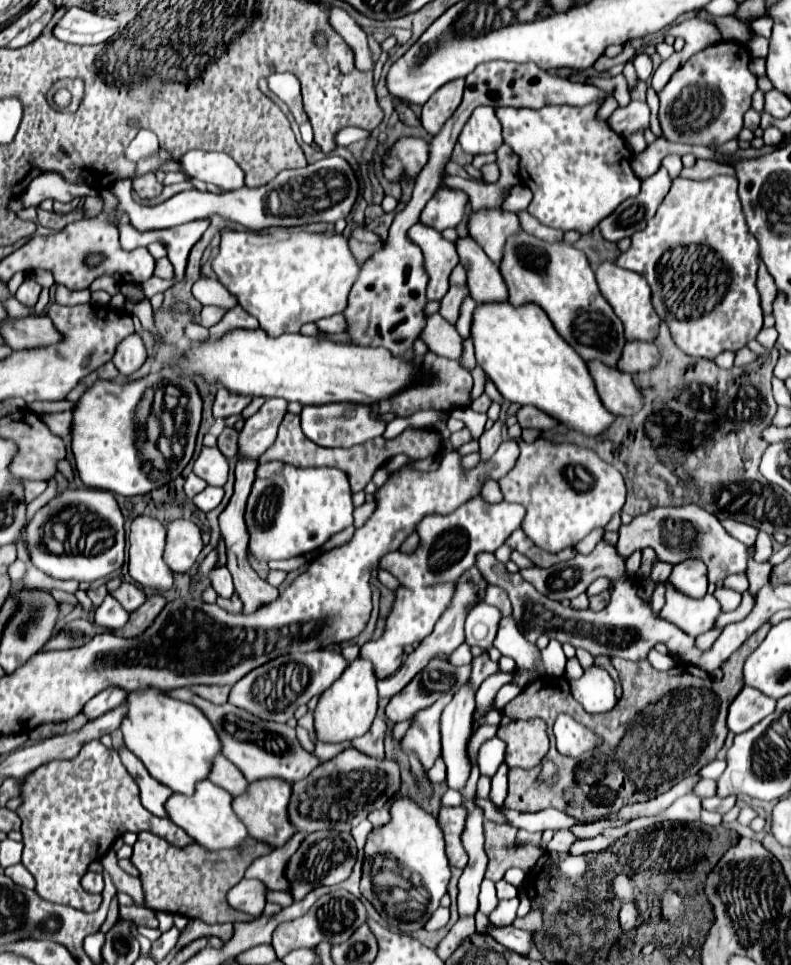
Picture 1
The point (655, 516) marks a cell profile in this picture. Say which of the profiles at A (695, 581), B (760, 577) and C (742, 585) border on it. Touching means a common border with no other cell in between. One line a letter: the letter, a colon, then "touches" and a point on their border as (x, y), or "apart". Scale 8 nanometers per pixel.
A: touches (700, 560)
B: touches (747, 559)
C: touches (731, 574)

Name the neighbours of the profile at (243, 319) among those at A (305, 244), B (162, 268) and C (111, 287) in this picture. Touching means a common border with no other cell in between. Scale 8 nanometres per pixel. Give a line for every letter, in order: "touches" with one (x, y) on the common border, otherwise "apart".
A: touches (249, 314)
B: apart
C: apart

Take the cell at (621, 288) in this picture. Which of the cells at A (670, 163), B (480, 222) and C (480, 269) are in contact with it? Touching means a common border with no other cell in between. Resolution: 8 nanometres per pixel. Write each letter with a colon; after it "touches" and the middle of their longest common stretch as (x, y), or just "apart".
A: apart
B: apart
C: apart

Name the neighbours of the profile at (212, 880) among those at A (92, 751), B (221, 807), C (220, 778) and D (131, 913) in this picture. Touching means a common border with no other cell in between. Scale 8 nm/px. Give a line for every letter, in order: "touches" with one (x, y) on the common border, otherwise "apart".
A: touches (165, 840)
B: touches (221, 848)
C: apart
D: touches (148, 908)

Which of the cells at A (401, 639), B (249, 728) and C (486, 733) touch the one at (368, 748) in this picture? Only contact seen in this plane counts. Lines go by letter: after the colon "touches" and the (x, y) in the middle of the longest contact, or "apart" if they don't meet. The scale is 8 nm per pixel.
A: apart
B: apart
C: apart

